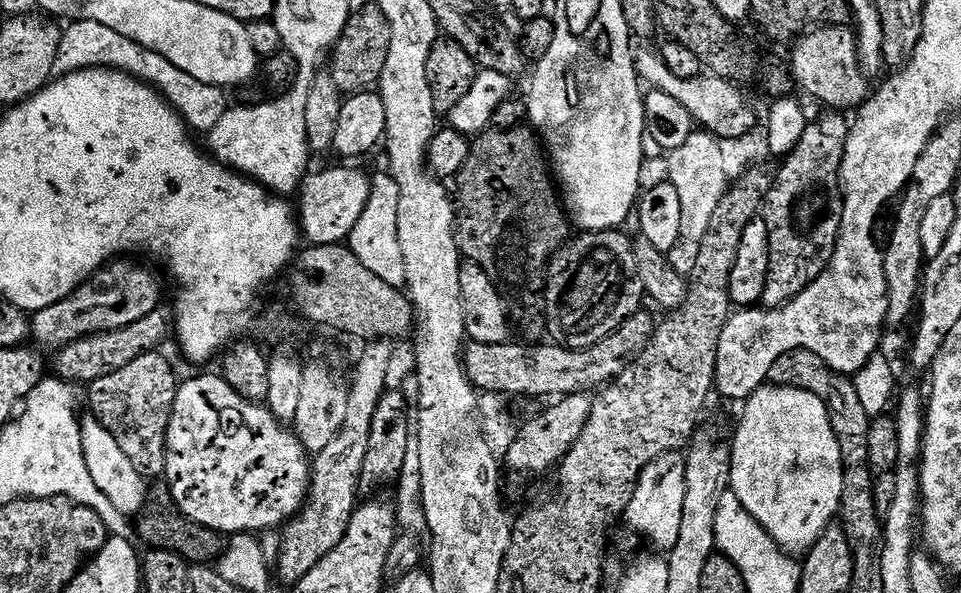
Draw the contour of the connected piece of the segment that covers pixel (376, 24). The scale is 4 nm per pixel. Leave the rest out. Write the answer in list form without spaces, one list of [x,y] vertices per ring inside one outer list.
[[[368,2],[365,8],[357,7],[330,52],[330,75],[336,89],[342,94],[355,94],[379,85],[389,46],[390,26],[383,10],[374,2]]]

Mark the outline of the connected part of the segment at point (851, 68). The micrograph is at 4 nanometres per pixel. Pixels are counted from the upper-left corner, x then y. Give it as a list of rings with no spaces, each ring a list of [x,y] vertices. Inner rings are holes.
[[[816,26],[813,27],[811,30],[805,31],[803,35],[801,35],[799,39],[795,41],[794,46],[796,46],[796,49],[794,49],[792,52],[792,68],[790,67],[790,75],[793,81],[795,81],[797,85],[801,84],[801,86],[804,87],[810,95],[817,96],[817,98],[820,99],[822,103],[828,104],[824,106],[827,106],[829,109],[832,110],[845,110],[844,108],[852,108],[852,110],[856,110],[859,109],[860,105],[863,104],[865,100],[869,99],[870,88],[868,92],[868,84],[870,84],[870,80],[869,77],[864,75],[863,70],[860,69],[858,54],[856,53],[855,31],[849,30],[847,27],[844,26]]]

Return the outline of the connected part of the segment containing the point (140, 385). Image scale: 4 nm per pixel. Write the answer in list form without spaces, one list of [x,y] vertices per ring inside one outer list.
[[[163,351],[143,352],[134,362],[98,378],[87,389],[92,403],[91,415],[114,436],[119,450],[130,458],[134,470],[142,477],[163,477],[166,466],[166,438],[172,417],[172,407],[178,387],[176,372],[163,356]]]

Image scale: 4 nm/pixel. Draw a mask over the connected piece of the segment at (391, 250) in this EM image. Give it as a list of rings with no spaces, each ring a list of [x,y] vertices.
[[[390,174],[384,176],[372,176],[371,192],[366,208],[362,211],[362,216],[354,226],[346,241],[347,247],[352,249],[352,253],[370,270],[373,274],[378,274],[382,282],[390,282],[390,286],[403,289],[407,285],[406,266],[402,258],[402,246],[398,242],[398,186]]]

